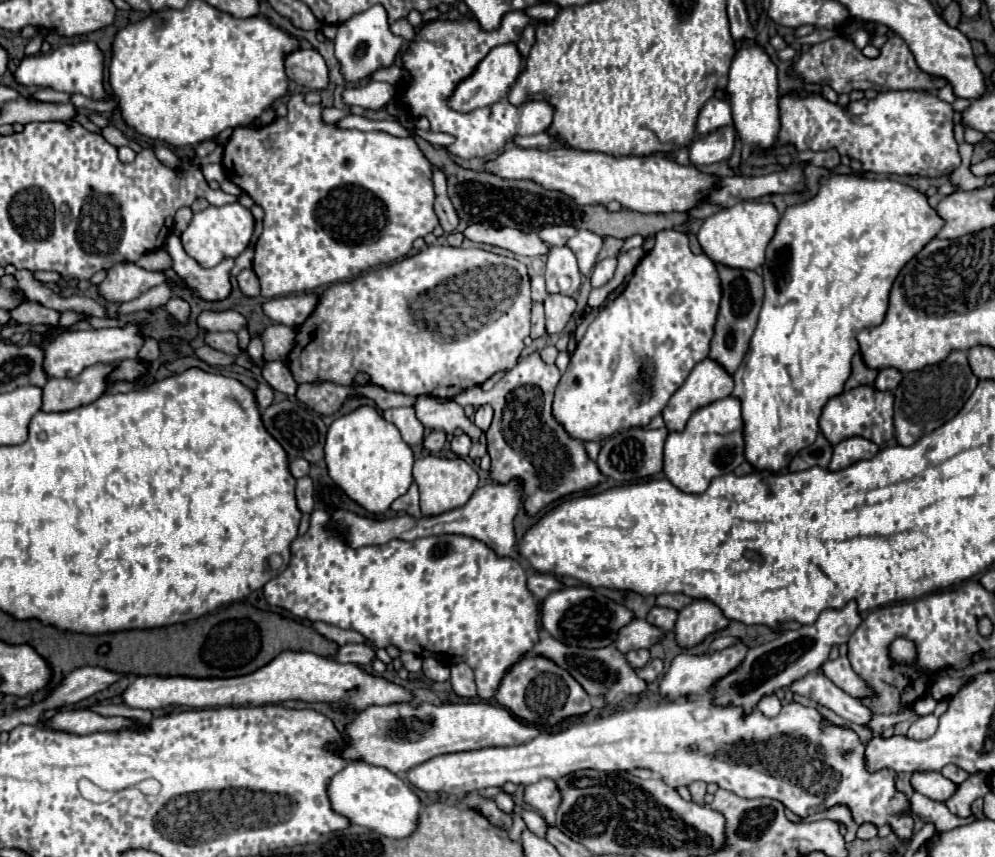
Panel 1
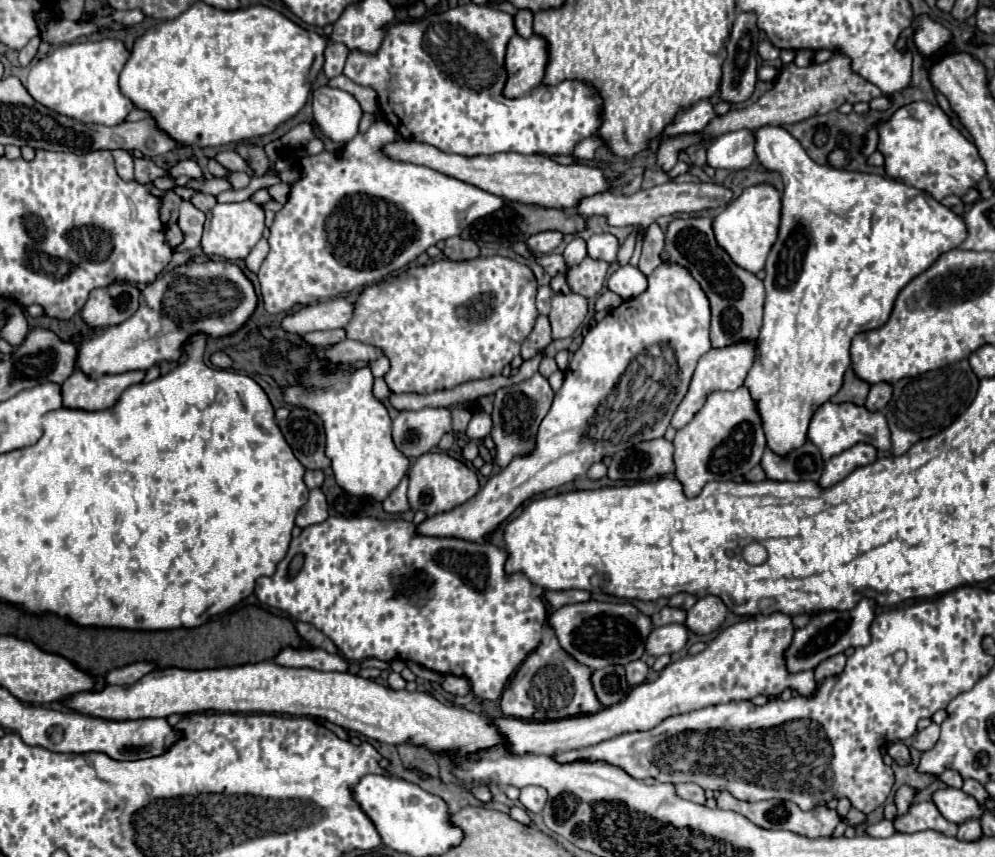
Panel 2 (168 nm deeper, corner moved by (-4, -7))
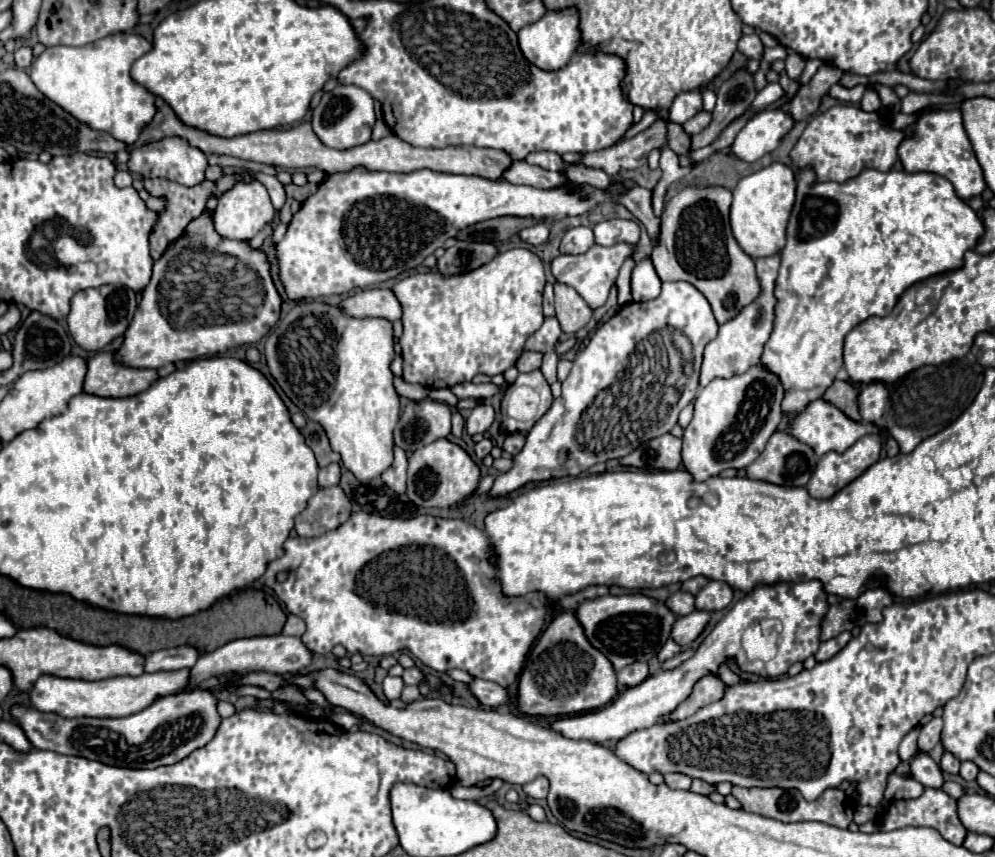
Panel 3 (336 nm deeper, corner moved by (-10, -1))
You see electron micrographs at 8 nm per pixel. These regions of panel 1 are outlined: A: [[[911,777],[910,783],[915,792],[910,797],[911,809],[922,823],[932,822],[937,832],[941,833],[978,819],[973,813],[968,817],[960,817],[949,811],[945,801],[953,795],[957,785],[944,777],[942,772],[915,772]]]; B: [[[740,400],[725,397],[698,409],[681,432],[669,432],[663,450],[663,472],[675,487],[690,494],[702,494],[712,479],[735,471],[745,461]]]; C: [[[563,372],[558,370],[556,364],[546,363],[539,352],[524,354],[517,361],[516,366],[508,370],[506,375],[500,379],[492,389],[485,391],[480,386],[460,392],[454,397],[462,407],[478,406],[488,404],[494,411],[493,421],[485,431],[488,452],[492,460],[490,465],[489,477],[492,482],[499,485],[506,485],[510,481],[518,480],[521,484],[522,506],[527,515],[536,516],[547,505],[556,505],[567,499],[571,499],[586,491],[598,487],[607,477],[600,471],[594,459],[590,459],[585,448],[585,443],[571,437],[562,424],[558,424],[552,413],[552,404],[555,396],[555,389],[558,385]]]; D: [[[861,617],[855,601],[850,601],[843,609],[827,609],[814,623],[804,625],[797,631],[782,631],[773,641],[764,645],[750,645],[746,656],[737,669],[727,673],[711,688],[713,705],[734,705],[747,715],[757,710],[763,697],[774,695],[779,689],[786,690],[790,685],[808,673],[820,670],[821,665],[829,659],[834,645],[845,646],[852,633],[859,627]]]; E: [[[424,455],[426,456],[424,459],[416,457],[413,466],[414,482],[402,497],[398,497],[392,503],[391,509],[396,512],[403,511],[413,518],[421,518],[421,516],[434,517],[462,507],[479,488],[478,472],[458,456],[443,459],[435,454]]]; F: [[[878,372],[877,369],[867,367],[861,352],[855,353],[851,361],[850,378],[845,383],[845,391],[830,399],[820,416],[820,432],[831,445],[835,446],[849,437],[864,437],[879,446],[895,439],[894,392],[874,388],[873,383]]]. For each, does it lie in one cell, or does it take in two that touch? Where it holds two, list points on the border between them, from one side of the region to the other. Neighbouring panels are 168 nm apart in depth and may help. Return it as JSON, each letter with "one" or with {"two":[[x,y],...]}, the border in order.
{"A":{"two":[[915,792],[920,792],[930,798],[944,802]]},"B":"one","C":"one","D":"one","E":{"two":[[415,481],[419,492],[419,506],[422,515]]},"F":{"two":[[872,385],[859,384],[845,390]]}}

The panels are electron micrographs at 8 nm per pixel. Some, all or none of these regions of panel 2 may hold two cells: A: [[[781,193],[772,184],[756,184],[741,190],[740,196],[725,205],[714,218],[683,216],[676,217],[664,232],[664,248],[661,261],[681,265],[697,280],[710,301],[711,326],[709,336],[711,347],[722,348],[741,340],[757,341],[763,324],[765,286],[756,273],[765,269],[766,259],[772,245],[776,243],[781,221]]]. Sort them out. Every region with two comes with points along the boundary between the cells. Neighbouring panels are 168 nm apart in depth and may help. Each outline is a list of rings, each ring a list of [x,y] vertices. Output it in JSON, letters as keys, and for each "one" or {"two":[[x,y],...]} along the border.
{"A":{"two":[[713,220],[713,234],[717,243],[736,263],[755,274]]}}

